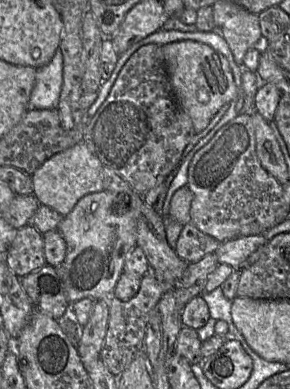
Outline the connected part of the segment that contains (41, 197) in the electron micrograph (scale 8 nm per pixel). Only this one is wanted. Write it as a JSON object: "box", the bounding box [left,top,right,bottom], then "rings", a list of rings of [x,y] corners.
{"box":[33,141,104,217],"rings":[[[81,141],[73,147],[52,156],[33,173],[33,196],[40,205],[50,207],[64,217],[72,211],[82,197],[104,190],[102,167],[100,160]]]}

